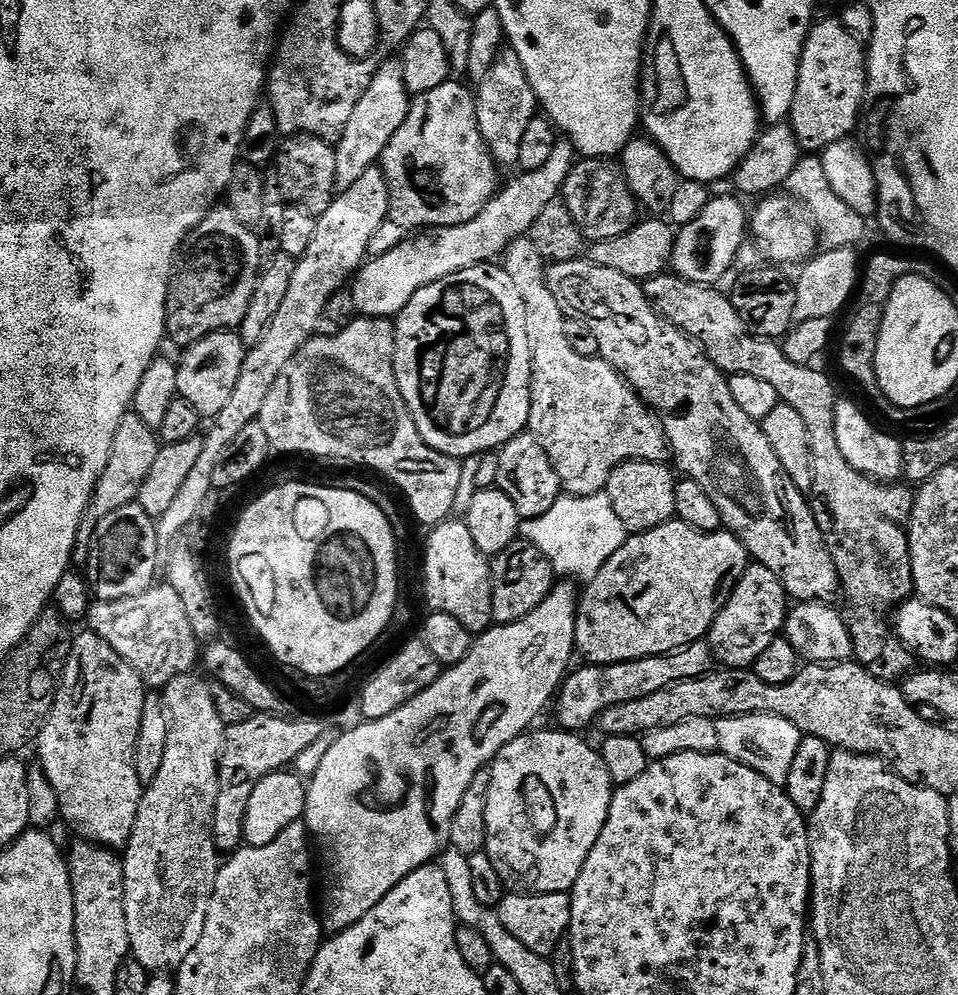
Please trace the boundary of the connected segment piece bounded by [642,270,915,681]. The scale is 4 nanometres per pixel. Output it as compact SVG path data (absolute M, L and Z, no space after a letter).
M672 270L649 276L642 287L652 307L675 328L681 328L691 340L699 342L710 362L714 362L721 372L728 376L754 374L754 378L763 378L778 390L783 403L798 410L810 437L810 507L834 558L842 596L848 599L846 619L855 663L860 663L870 675L880 680L899 681L907 677L913 671L914 657L896 637L889 620L896 605L909 599L914 592L908 522L912 516L915 491L900 482L879 481L866 476L842 458L834 434L838 393L831 378L812 364L790 362L777 341L750 332L742 318L738 318L738 310L734 310L727 291L719 292L721 289L711 284L695 284Z

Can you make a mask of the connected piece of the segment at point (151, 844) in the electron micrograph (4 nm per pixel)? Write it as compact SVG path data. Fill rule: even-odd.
M196 674L179 676L165 684L162 689L162 703L164 711L170 717L162 770L158 770L155 780L145 787L134 830L122 852L130 956L152 974L179 969L186 954L190 954L190 950L198 946L198 938L202 938L202 930L206 926L208 903L218 871L218 849L212 827L214 806L218 802L220 751L224 748L226 727L222 718L218 718L211 687L207 683L204 685Z

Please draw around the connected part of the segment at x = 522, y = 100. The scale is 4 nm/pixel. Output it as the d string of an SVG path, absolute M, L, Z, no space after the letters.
M510 46L501 50L488 74L477 85L474 95L479 132L487 143L493 160L503 167L517 165L522 133L538 114L539 100L534 94L530 80L526 78L525 67L522 66L516 51Z

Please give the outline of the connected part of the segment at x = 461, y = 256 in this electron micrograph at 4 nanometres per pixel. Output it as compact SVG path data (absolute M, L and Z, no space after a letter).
M564 138L557 139L546 166L533 172L521 171L520 176L514 177L509 184L507 181L474 218L453 228L439 229L435 233L437 236L420 234L415 239L409 238L389 252L369 259L350 284L352 304L357 308L357 313L360 316L395 318L408 305L410 298L414 298L416 291L430 282L438 282L455 272L503 257L512 240L527 237L534 222L538 222L538 214L542 214L542 210L546 210L546 206L561 195L573 163L574 149L571 143Z

